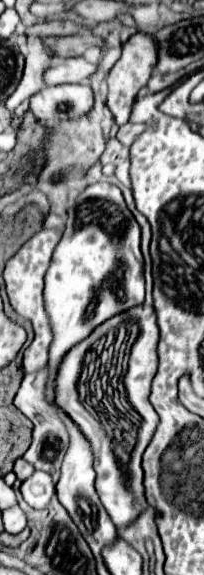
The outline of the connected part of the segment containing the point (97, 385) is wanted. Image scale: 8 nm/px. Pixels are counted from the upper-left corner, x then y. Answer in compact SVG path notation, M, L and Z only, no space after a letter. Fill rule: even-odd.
M143 303L135 309L129 309L125 313L119 313L111 317L111 321L105 321L87 337L87 341L81 341L67 353L67 359L63 359L63 365L59 367L55 391L59 407L79 425L83 435L89 439L95 455L95 471L97 481L95 489L99 493L99 499L109 513L111 521L117 527L127 527L141 511L145 511L149 505L145 501L145 489L143 489L143 469L141 469L141 455L147 449L147 445L153 439L153 433L157 429L159 417L155 409L149 403L149 389L151 379L157 373L157 341L159 341L159 327L157 317L151 305ZM119 349L125 349L121 357L117 355Z

